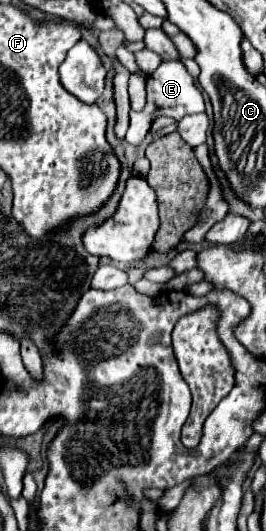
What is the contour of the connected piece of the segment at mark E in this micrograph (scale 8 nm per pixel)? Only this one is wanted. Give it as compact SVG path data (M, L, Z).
M166 60L162 62L146 80L146 92L148 95L148 102L144 106L144 110L140 112L129 113L129 127L126 132L126 142L132 144L132 146L140 146L142 140L144 140L146 134L150 132L150 126L152 122L162 116L164 112L168 112L170 116L172 114L178 114L178 116L172 116L174 120L180 120L182 116L189 114L198 114L198 112L204 112L204 96L202 92L196 88L194 84L194 78L186 72L186 68L182 66L182 62L172 62L172 60Z

